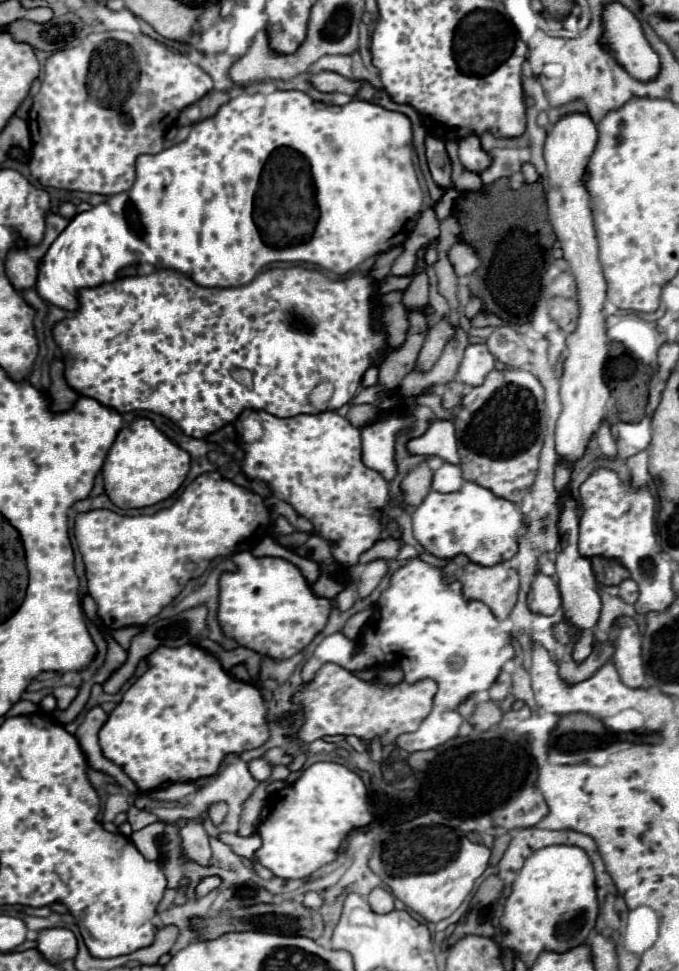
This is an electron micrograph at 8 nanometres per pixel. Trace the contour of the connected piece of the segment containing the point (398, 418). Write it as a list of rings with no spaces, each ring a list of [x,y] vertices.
[[[392,413],[388,419],[362,427],[362,457],[364,465],[370,469],[376,469],[386,481],[390,481],[396,475],[394,465],[394,441],[396,433],[412,423],[406,415]]]

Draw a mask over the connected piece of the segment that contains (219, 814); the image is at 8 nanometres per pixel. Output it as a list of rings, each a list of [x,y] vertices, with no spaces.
[[[214,803],[214,805],[210,805],[208,813],[212,815],[212,817],[210,817],[212,823],[214,823],[214,825],[220,825],[220,823],[224,821],[226,813],[228,813],[228,805],[226,805],[226,803]]]

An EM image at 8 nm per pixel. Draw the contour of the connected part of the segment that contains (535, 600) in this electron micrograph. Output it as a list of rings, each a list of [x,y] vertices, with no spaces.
[[[536,575],[530,593],[528,593],[528,607],[532,613],[540,615],[554,615],[562,605],[558,585],[548,575]]]

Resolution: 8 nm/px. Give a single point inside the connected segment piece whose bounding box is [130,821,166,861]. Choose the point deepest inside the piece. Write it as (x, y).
(147, 840)

